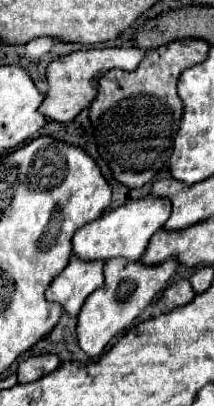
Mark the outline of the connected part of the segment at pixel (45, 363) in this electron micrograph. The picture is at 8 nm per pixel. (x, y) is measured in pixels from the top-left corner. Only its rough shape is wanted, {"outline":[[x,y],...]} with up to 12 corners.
{"outline":[[56,354],[32,356],[18,364],[20,384],[50,374],[60,366]]}

